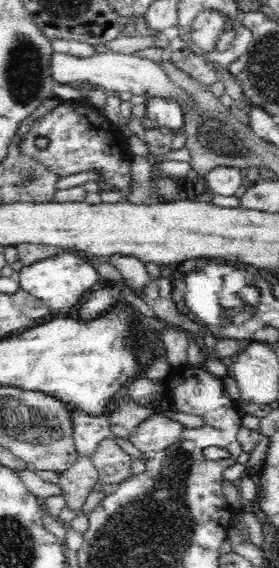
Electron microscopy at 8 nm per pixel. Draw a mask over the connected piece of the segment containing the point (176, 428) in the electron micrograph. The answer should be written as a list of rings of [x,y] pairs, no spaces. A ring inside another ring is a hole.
[[[156,414],[142,422],[136,431],[130,434],[129,440],[144,454],[145,459],[152,459],[154,454],[161,453],[177,443],[184,428],[186,427],[180,423]]]

